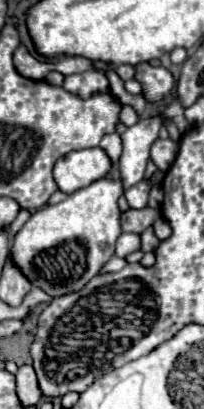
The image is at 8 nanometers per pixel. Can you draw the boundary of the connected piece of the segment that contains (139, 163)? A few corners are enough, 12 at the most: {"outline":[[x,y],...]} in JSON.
{"outline":[[155,113],[123,135],[123,187],[145,177],[149,149],[163,115]]}

